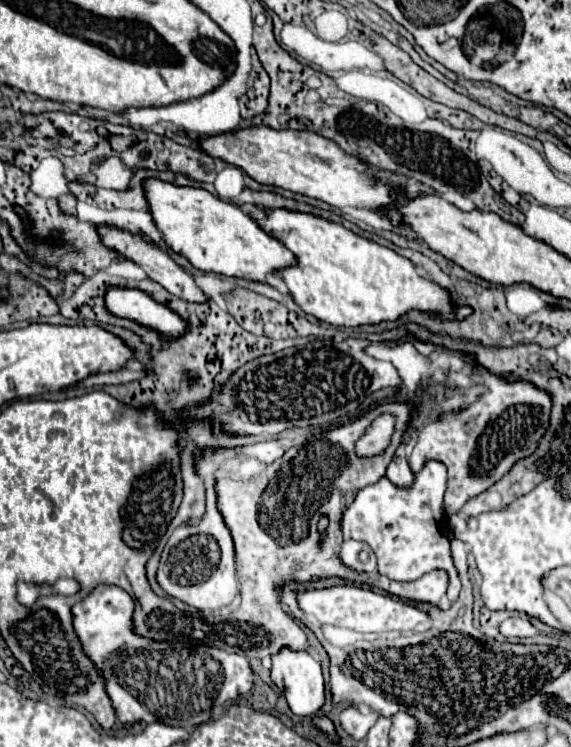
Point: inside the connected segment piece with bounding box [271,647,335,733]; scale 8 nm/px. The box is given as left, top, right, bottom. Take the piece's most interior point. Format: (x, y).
(297, 675)

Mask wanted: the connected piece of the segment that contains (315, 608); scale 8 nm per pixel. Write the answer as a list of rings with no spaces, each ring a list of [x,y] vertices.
[[[339,585],[331,589],[299,593],[299,607],[307,615],[313,615],[321,625],[337,625],[337,627],[359,631],[359,633],[369,633],[369,631],[383,633],[389,629],[407,631],[407,629],[413,629],[417,623],[423,623],[429,619],[425,611],[421,611],[419,607],[411,603],[403,603],[397,597],[381,595],[357,585]]]

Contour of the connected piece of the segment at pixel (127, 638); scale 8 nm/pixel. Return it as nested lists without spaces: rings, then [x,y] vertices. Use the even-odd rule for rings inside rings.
[[[97,585],[85,599],[77,601],[71,609],[73,629],[83,645],[85,655],[93,661],[95,669],[103,677],[105,691],[111,699],[117,719],[123,725],[145,721],[145,723],[175,725],[193,731],[197,725],[213,717],[215,703],[217,703],[217,715],[221,715],[223,707],[235,703],[241,695],[245,695],[253,687],[255,675],[253,669],[249,667],[247,657],[237,653],[227,653],[223,649],[209,647],[209,645],[191,647],[185,643],[153,641],[141,637],[133,631],[133,611],[135,611],[133,597],[117,585]]]

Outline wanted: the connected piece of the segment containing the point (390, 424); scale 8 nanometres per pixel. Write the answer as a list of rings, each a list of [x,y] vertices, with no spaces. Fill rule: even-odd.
[[[381,413],[365,429],[365,433],[357,439],[357,443],[355,443],[357,457],[367,457],[369,459],[369,457],[375,457],[375,455],[383,455],[385,449],[389,447],[393,431],[395,431],[395,415]]]

